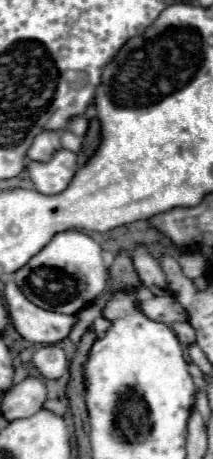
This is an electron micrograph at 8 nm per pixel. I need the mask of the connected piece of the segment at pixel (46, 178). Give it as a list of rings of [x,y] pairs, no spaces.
[[[69,150],[57,152],[47,164],[31,162],[29,178],[35,184],[35,190],[41,194],[59,194],[63,192],[71,178],[77,172],[77,154]]]

